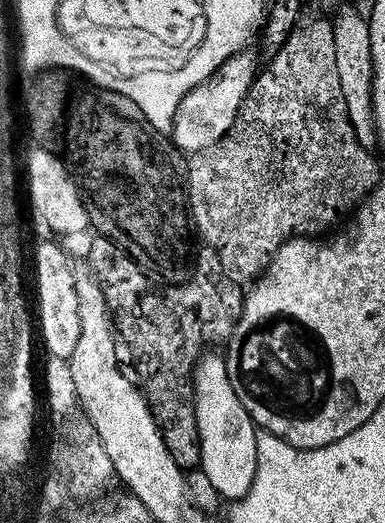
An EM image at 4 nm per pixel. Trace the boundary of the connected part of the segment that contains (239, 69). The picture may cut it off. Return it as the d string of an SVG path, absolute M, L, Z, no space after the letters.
M241 50L230 57L208 80L186 94L175 112L175 122L170 133L179 151L195 154L220 141L233 125L241 104L252 85L258 63L248 50Z

